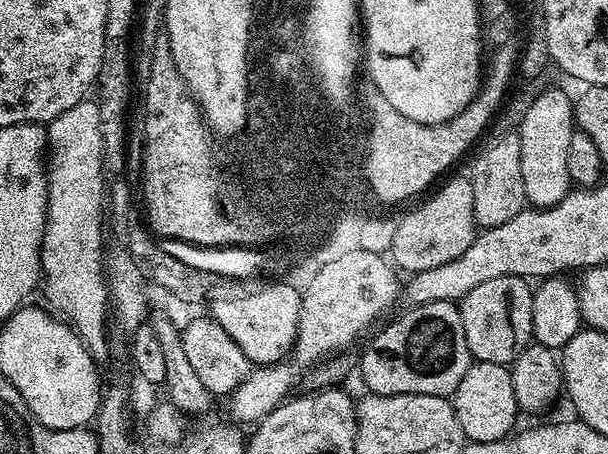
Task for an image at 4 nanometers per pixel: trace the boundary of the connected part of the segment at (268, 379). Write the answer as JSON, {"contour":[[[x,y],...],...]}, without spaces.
{"contour":[[[368,251],[346,252],[333,260],[331,266],[323,265],[314,270],[307,279],[308,287],[303,287],[300,296],[298,332],[292,351],[281,362],[249,369],[246,380],[242,380],[242,384],[227,399],[231,421],[236,424],[260,423],[293,393],[292,385],[295,382],[297,385],[306,371],[325,358],[347,351],[348,345],[375,318],[382,317],[391,308],[396,294],[398,298],[402,286],[396,283],[395,273],[397,271],[387,257]]]}

